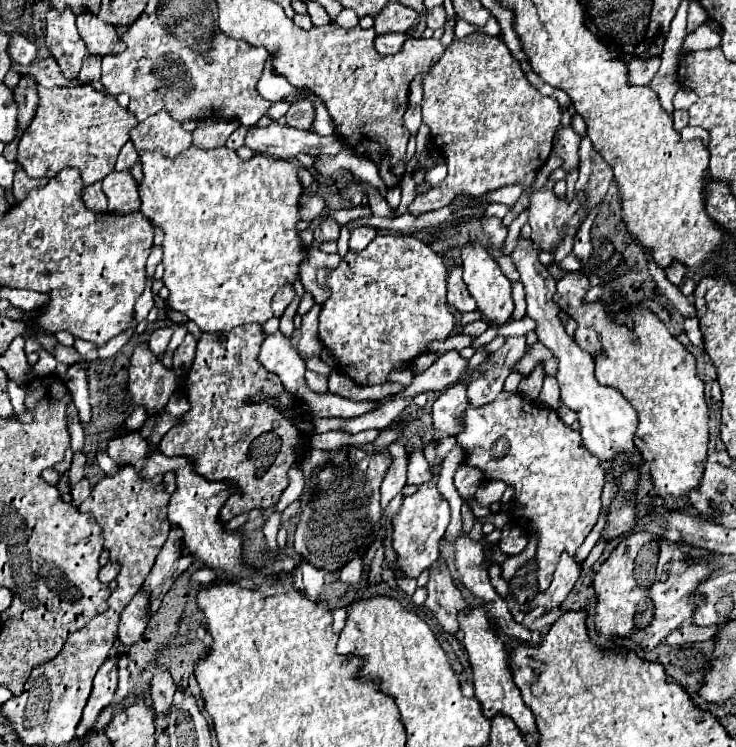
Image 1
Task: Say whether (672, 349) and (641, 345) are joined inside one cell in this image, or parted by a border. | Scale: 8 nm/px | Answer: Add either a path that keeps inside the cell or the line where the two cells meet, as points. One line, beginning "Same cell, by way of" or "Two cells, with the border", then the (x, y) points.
Same cell, by way of (657, 349)

